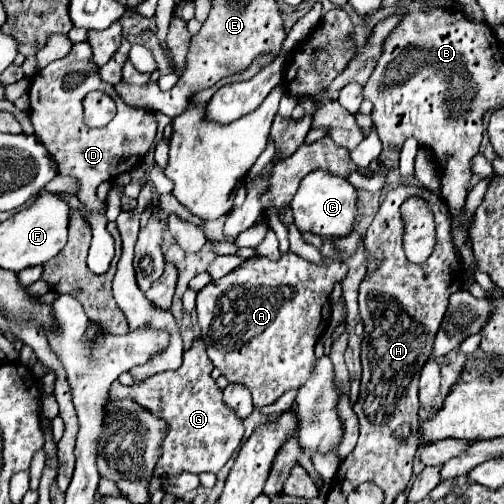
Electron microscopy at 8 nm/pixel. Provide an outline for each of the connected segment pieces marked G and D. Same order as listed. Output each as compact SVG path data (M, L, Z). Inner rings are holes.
M198 338L198 340L192 342L192 348L184 352L184 362L182 362L182 366L176 372L162 372L162 374L150 376L140 386L122 386L118 380L112 384L110 396L114 400L132 398L138 406L142 406L144 410L148 410L156 418L164 420L166 426L168 426L168 434L162 440L160 458L158 458L156 468L154 468L154 476L156 478L178 476L182 472L192 472L192 474L212 472L212 474L216 474L232 458L232 454L240 446L240 442L244 438L244 422L236 416L236 412L232 408L228 408L224 404L222 390L216 386L216 380L212 380L212 376L210 376L212 368L214 366L212 366L212 360L206 354L206 344Z
M88 42L72 44L70 54L42 68L34 76L28 96L30 122L34 126L36 138L46 146L46 150L52 156L56 156L58 172L76 176L82 184L78 198L88 214L84 219L92 224L92 244L87 256L87 265L94 274L104 274L114 258L114 240L106 230L106 203L98 199L96 188L106 180L114 180L120 174L132 171L138 160L144 158L144 154L154 142L158 122L156 114L142 108L130 108L122 102L112 84L102 82L102 78L98 76L98 66L92 62L92 50ZM92 90L104 90L114 98L118 106L118 114L104 128L88 128L82 122L82 100ZM122 162L125 162L125 165L120 165Z

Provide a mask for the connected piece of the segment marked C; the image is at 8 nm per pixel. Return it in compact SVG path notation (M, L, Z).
M314 170L310 172L298 186L298 192L292 200L292 216L296 228L304 234L318 234L322 238L326 236L348 236L358 224L360 214L360 200L356 194L356 188L346 180L338 178L326 170Z

